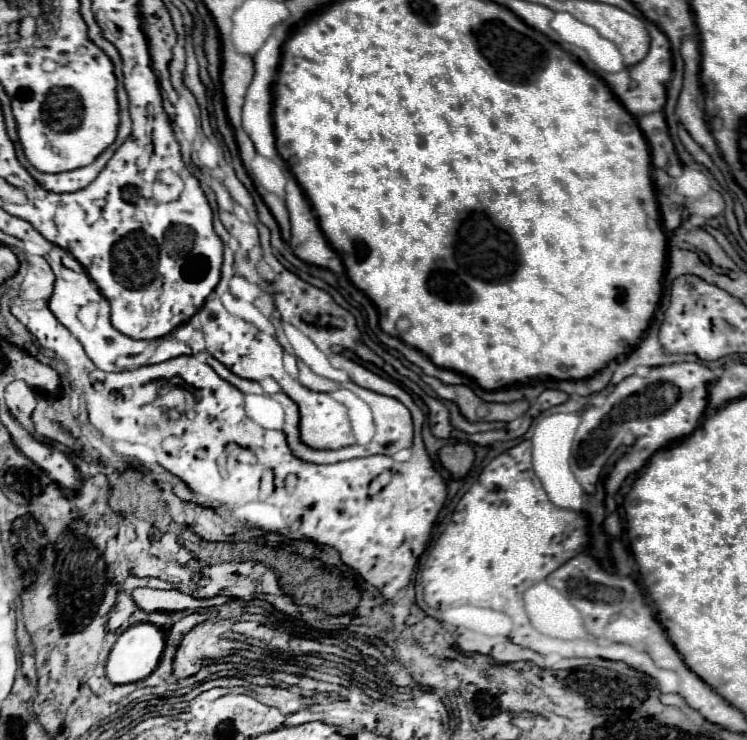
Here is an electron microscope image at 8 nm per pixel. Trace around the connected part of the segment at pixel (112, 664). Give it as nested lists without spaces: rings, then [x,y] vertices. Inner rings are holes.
[[[148,622],[130,626],[110,650],[106,676],[112,684],[130,684],[146,678],[160,662],[164,652],[164,634]]]

